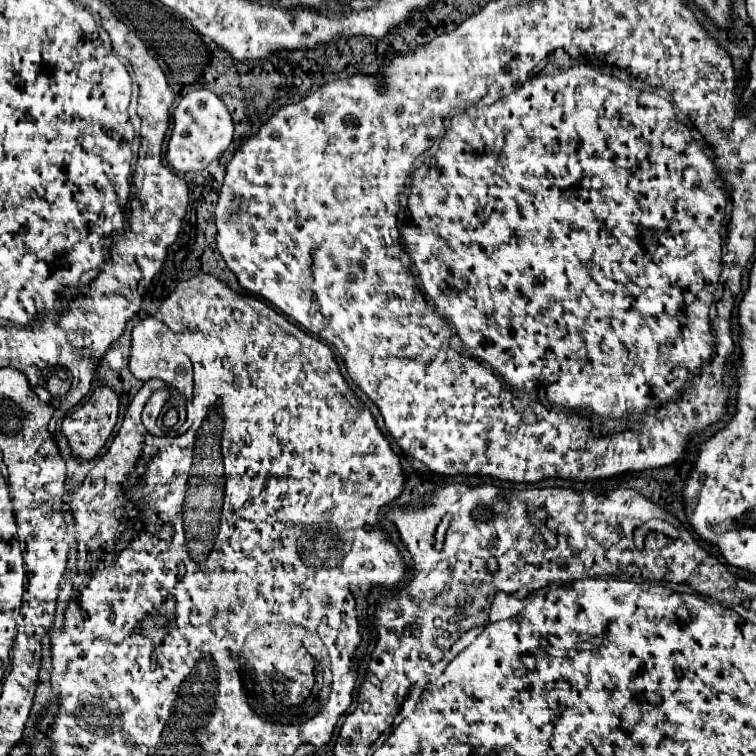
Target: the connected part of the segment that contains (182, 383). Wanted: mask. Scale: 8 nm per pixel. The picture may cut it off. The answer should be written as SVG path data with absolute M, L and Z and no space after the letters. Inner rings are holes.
M148 317L142 323L138 323L132 329L132 351L130 351L130 371L140 377L142 381L148 379L162 379L166 385L174 387L186 401L192 401L192 363L184 353L178 353L174 349L176 339L168 331L168 327L154 319Z

